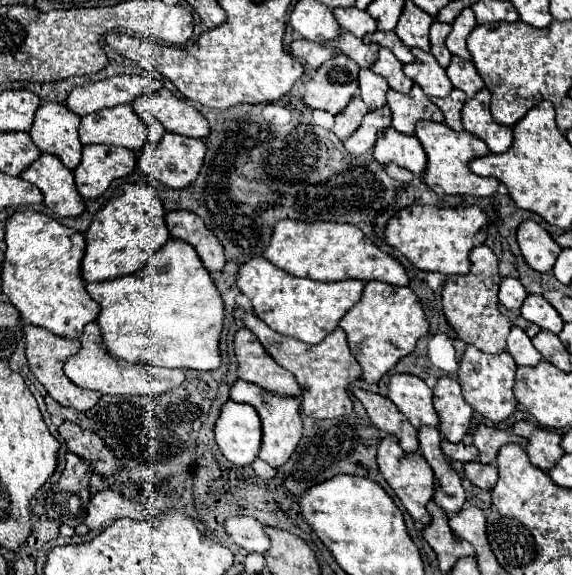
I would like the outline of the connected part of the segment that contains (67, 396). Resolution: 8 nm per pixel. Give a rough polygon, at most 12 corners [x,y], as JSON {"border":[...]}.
{"border":[[24,326],[36,380],[62,406],[90,410],[100,396],[66,378],[80,340]]}

